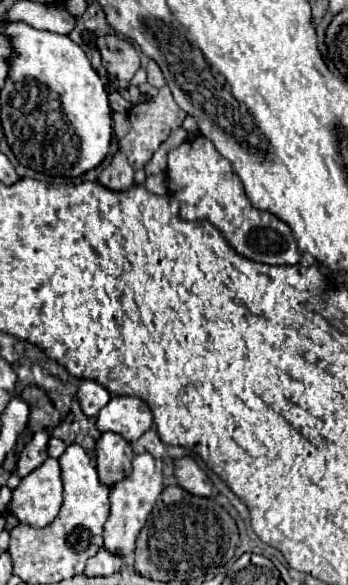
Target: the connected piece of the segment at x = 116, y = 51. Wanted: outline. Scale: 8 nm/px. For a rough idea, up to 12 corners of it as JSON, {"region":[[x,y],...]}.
{"region":[[117,34],[95,44],[109,76],[131,80],[139,54]]}

